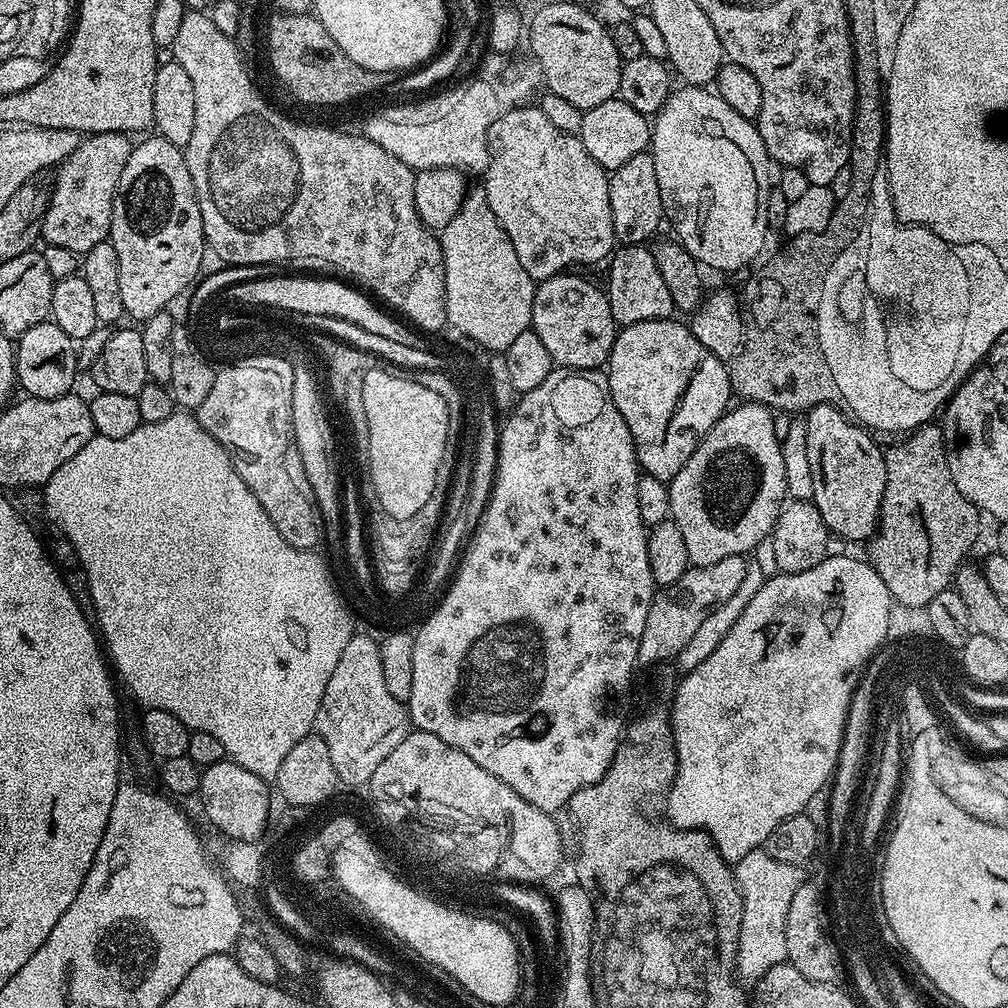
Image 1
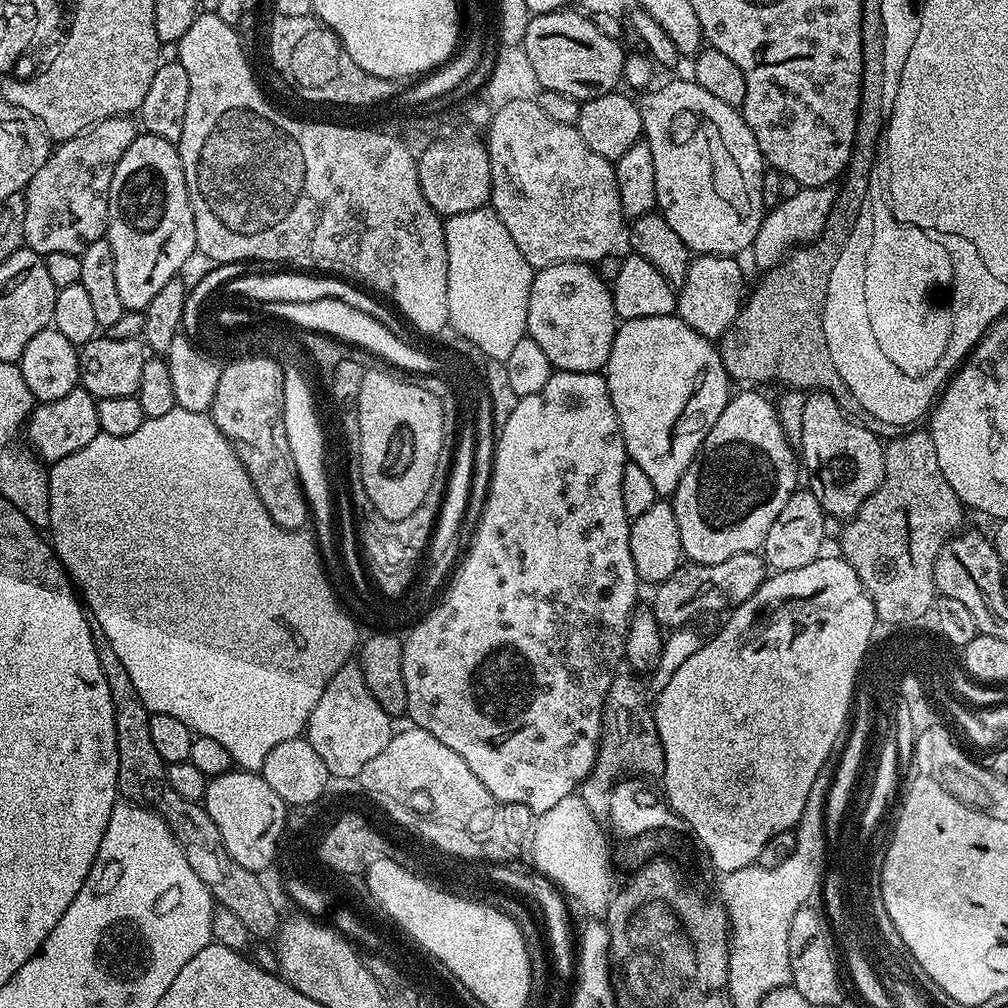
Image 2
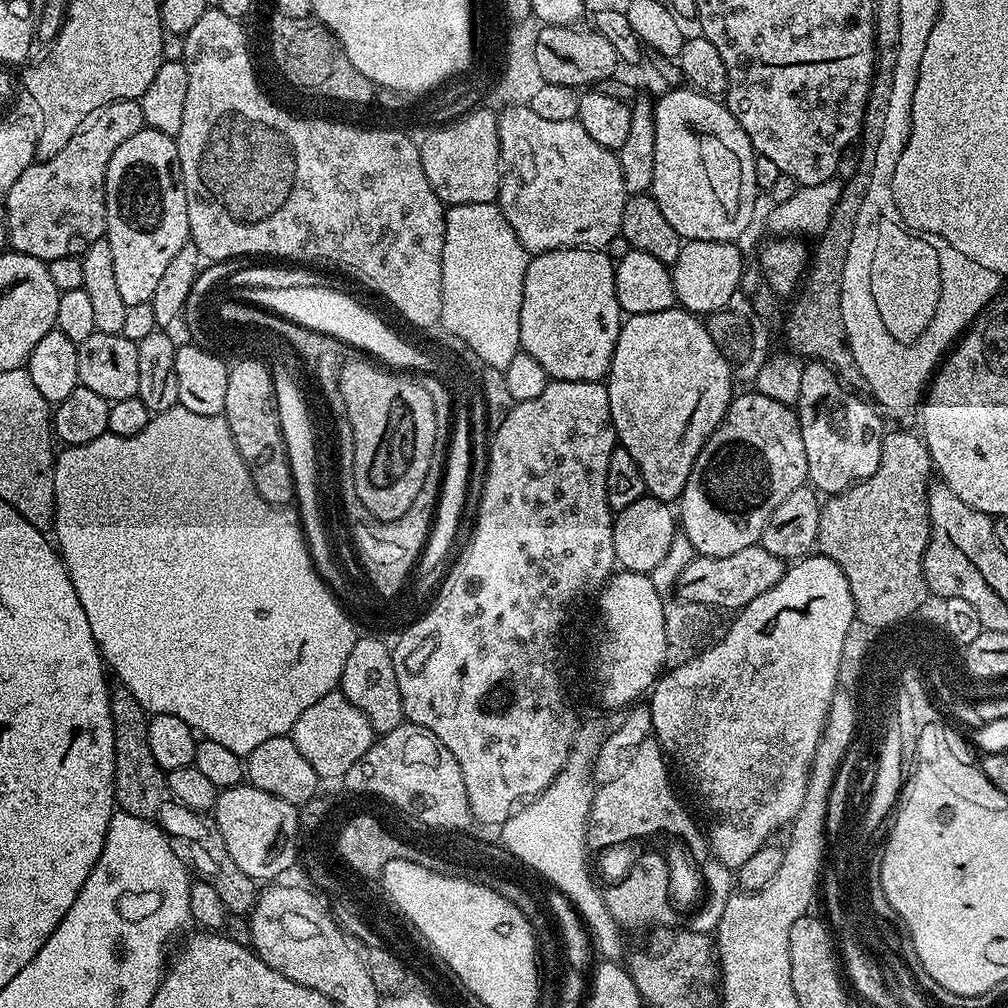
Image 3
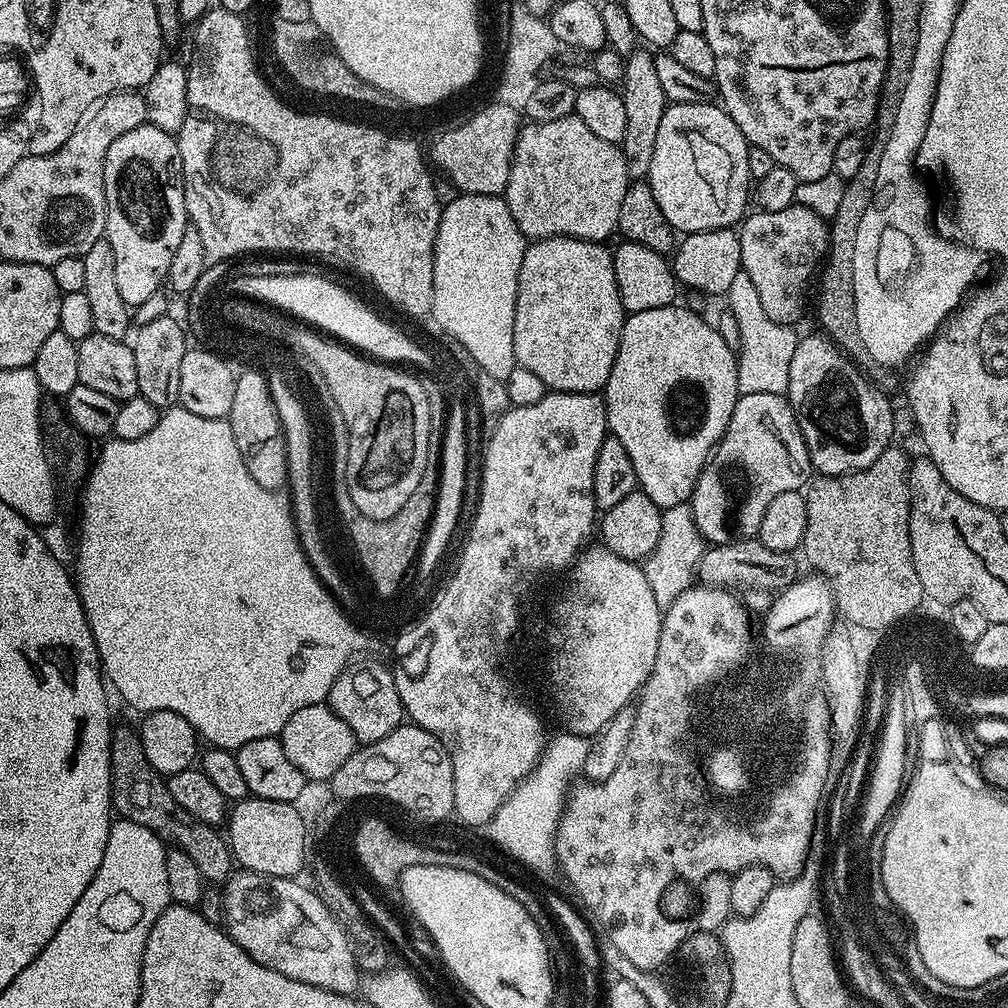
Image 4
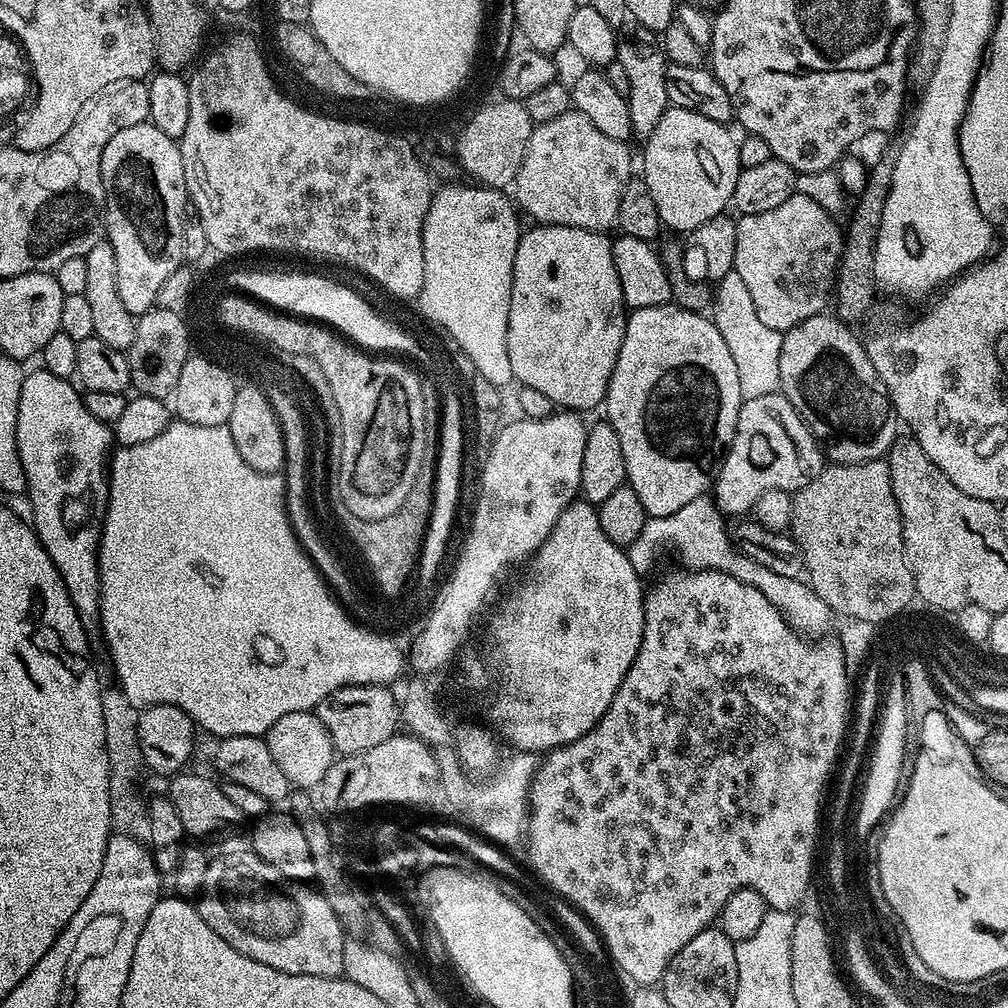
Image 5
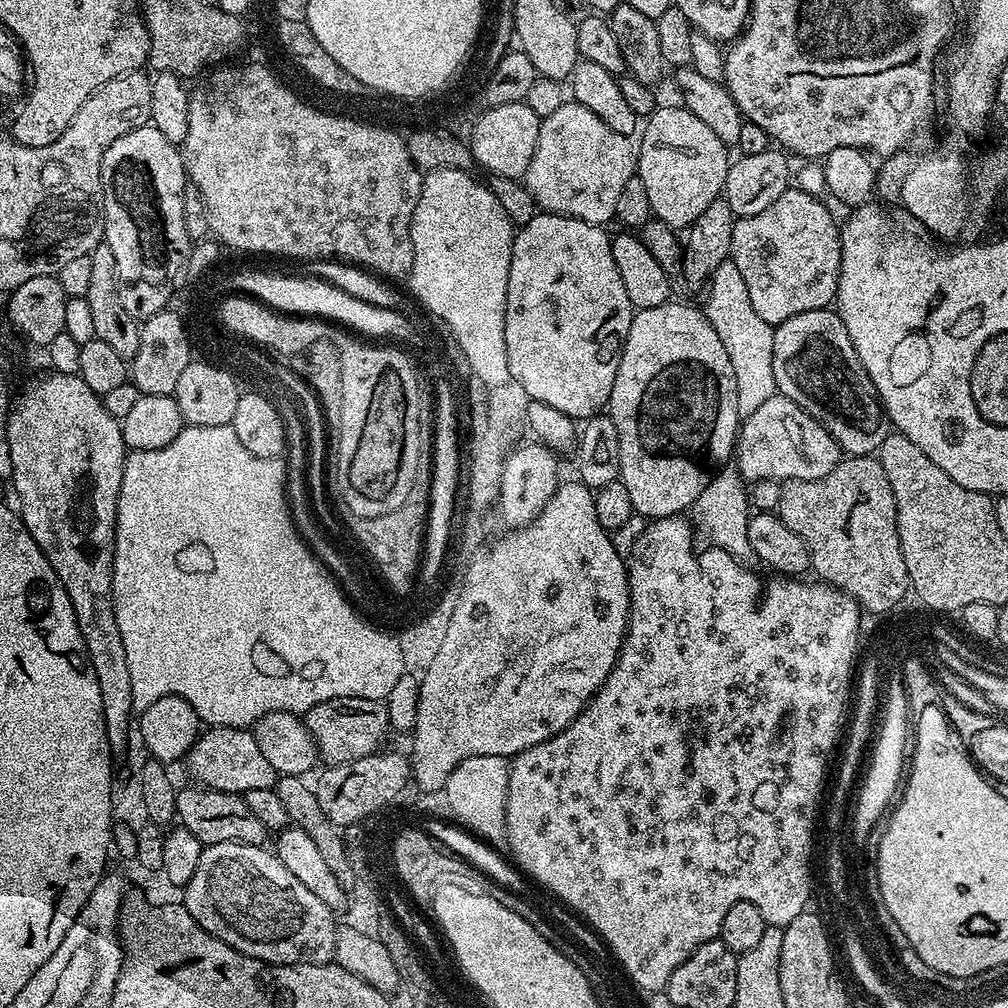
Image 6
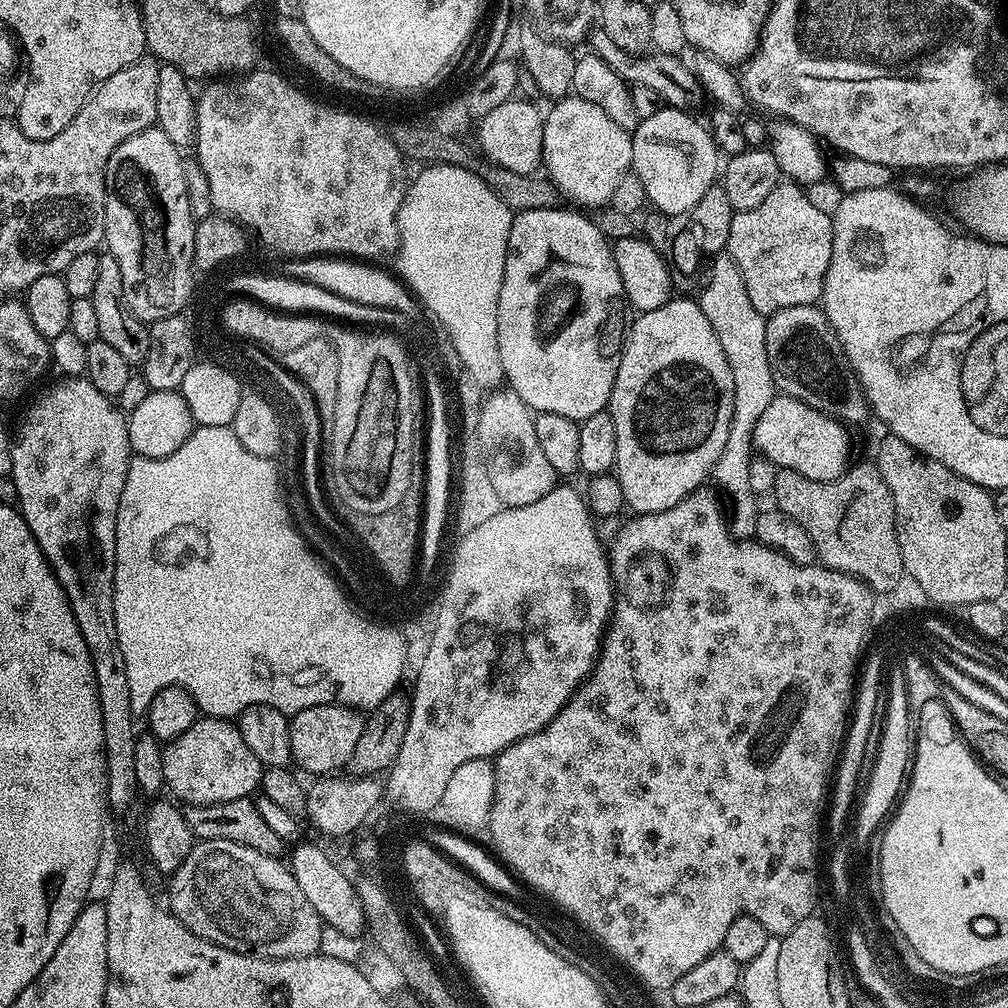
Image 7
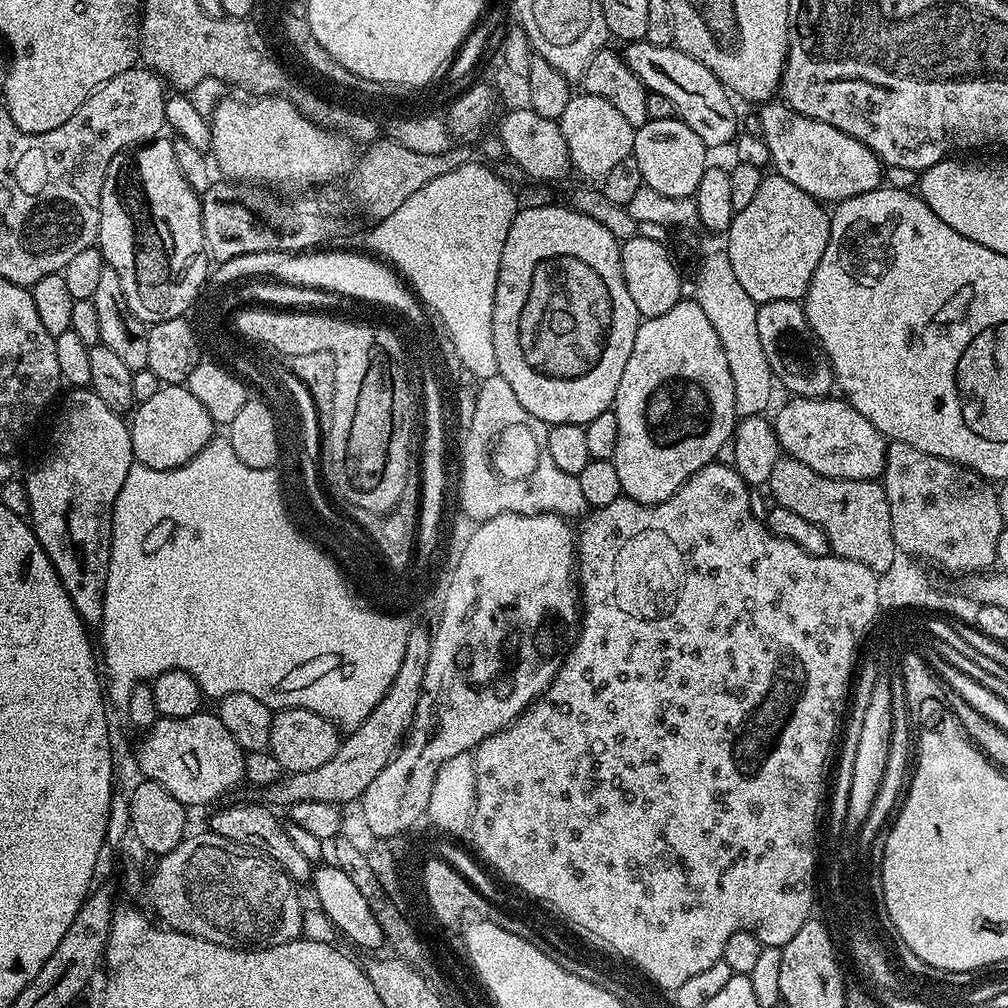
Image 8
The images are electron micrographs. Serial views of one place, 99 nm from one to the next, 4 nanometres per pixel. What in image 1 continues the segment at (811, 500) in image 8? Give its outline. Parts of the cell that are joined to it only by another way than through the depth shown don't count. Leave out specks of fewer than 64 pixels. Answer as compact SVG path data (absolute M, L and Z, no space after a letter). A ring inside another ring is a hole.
M939 423L924 424L901 440L904 440L901 444L884 452L886 490L880 507L878 531L867 545L869 548L866 556L872 569L883 580L888 580L888 588L891 592L896 592L896 596L908 610L924 610L927 609L930 598L949 591L956 573L969 559L968 551L980 532L982 513L964 497L958 486L954 486L948 465L948 451L944 448L944 429Z

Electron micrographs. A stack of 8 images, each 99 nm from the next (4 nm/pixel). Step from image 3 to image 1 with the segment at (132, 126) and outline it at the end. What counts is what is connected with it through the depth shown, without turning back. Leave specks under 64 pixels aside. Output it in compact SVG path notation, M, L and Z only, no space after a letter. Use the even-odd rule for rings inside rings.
M94 132L81 139L78 150L55 169L56 184L51 185L48 209L40 227L45 245L66 246L66 250L83 254L109 239L112 211L118 190L118 178L130 162L134 144L123 132Z

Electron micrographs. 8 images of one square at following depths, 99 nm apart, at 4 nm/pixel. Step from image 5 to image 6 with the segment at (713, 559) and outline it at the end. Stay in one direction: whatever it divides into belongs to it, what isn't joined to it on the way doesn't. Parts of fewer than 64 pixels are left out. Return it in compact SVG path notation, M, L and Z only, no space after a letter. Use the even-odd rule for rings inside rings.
M724 466L713 475L711 482L704 486L702 494L692 503L690 520L697 537L705 536L713 548L728 552L739 564L745 566L753 563L748 537L748 517L750 515L750 492L735 467Z

